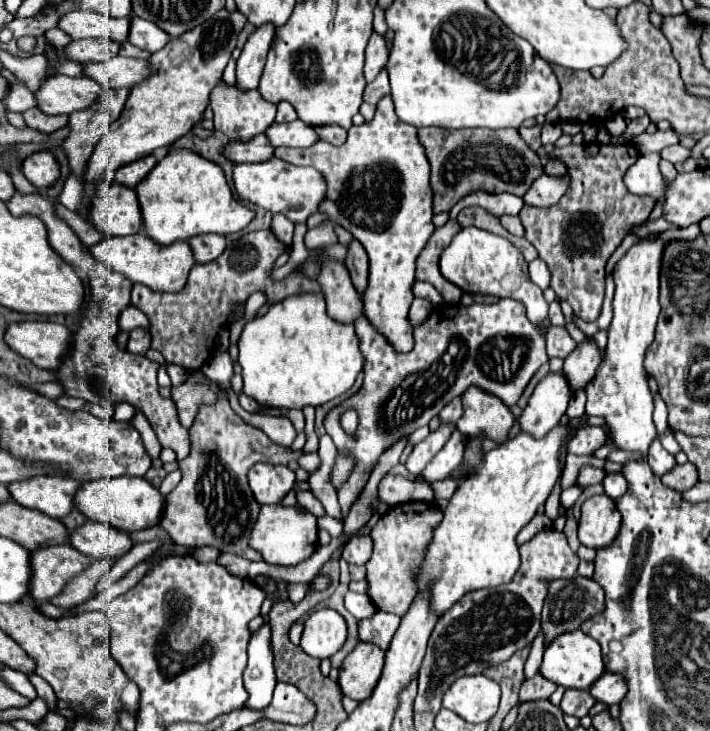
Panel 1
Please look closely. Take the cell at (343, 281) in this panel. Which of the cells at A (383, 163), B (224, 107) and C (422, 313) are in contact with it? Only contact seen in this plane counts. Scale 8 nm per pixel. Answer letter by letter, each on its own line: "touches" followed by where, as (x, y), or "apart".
A: touches (363, 305)
B: apart
C: apart

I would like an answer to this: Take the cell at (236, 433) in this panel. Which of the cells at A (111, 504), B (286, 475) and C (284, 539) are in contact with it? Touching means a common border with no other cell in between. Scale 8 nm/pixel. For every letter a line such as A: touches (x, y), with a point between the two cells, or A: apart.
A: touches (163, 509)
B: touches (247, 477)
C: touches (251, 532)

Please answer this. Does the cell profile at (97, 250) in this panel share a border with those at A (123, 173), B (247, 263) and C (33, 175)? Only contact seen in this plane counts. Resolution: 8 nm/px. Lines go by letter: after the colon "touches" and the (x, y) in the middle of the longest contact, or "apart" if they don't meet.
A: apart
B: touches (165, 291)
C: apart

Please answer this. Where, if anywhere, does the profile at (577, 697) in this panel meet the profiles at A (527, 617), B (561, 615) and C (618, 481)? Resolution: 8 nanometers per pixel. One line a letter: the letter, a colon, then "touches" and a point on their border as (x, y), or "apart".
A: apart
B: apart
C: apart

